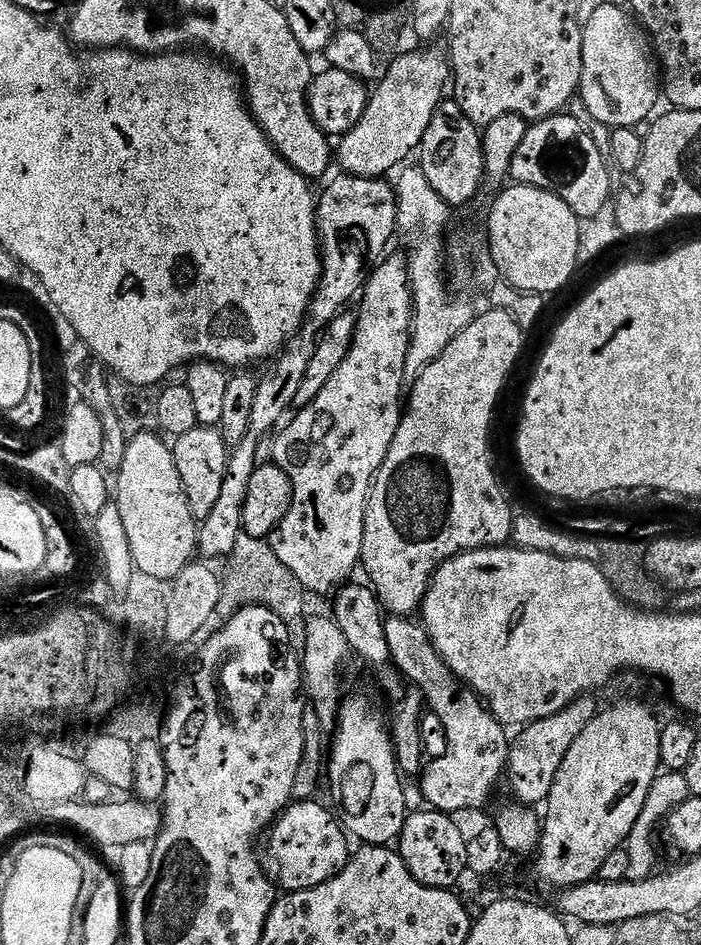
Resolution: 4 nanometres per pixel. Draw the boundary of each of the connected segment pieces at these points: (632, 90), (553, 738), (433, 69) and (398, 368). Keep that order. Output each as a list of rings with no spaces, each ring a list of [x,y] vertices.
[[[602,6],[598,10],[594,10],[594,14],[589,20],[583,21],[584,41],[582,42],[582,78],[580,79],[579,99],[584,99],[584,108],[597,120],[600,124],[605,124],[605,129],[614,128],[636,128],[640,123],[651,114],[656,108],[656,103],[662,100],[662,72],[658,67],[657,57],[654,55],[653,45],[650,43],[649,37],[646,35],[643,27],[625,9],[621,6]]]
[[[583,703],[571,704],[550,718],[535,720],[533,724],[521,727],[520,732],[511,741],[508,750],[508,767],[506,780],[512,783],[512,792],[521,800],[521,805],[543,805],[550,794],[550,786],[554,786],[554,778],[558,774],[558,766],[562,766],[562,758],[574,746],[578,734],[590,726],[590,722],[597,714],[597,709],[583,708]]]
[[[406,52],[391,61],[393,64],[371,89],[361,120],[339,141],[338,164],[347,175],[380,178],[388,174],[384,172],[399,169],[407,161],[404,159],[419,149],[430,118],[445,95],[444,79],[449,79],[449,65],[424,52]]]
[[[403,255],[391,256],[381,259],[372,269],[359,297],[358,304],[361,304],[361,308],[358,308],[356,334],[350,346],[350,354],[346,354],[342,366],[334,370],[334,378],[326,382],[322,394],[318,394],[318,398],[314,398],[310,406],[299,409],[295,413],[296,417],[293,415],[275,433],[276,445],[272,448],[271,459],[290,478],[292,505],[286,518],[282,518],[279,526],[272,531],[270,543],[274,554],[278,554],[278,562],[282,562],[282,566],[286,566],[286,570],[290,570],[290,574],[294,574],[294,578],[298,578],[300,585],[309,593],[331,593],[347,585],[350,580],[348,575],[355,568],[357,571],[362,554],[364,511],[368,509],[368,493],[372,490],[376,471],[382,466],[394,442],[394,434],[398,434],[402,397],[406,392],[404,371],[412,337],[414,288],[408,285],[410,273]]]

